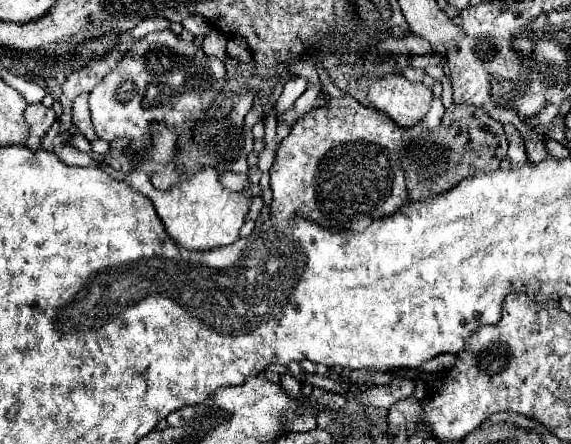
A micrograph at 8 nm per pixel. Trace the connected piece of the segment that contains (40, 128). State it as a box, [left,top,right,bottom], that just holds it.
[26,103,56,151]

